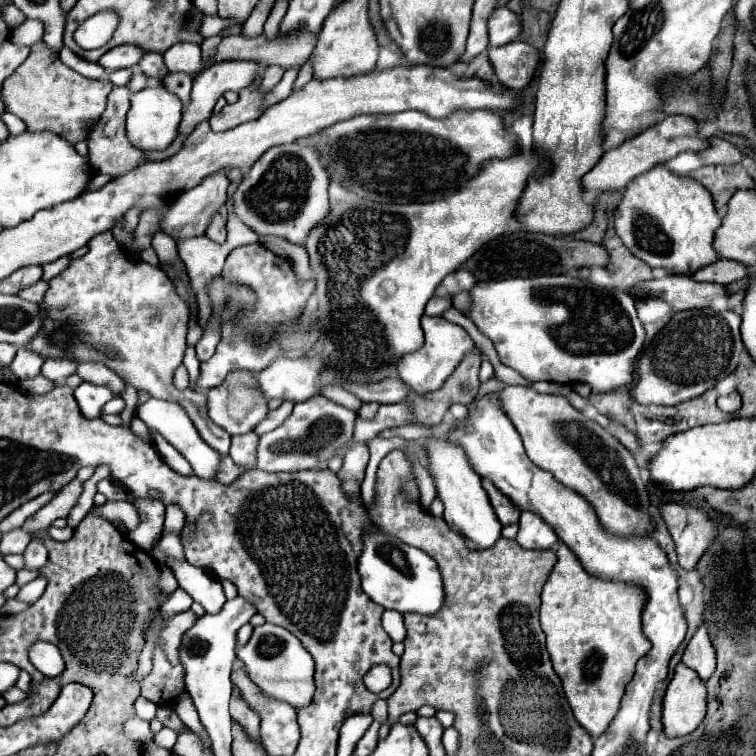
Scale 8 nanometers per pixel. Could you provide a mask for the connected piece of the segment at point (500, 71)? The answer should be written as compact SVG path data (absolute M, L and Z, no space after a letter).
M523 41L489 49L489 59L493 61L493 71L499 83L513 91L521 91L529 85L539 63L537 49Z

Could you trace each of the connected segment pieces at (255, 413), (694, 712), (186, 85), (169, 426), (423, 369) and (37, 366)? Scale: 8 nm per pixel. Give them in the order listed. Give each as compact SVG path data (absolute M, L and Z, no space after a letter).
M233 371L227 375L225 383L221 387L215 387L207 393L209 399L209 417L221 425L229 435L241 435L253 431L253 427L267 415L267 399L261 395L261 391L255 387L255 375L245 371Z
M677 665L663 699L663 731L669 739L693 733L707 713L707 689L695 671Z
M169 73L169 75L163 79L163 85L169 87L173 93L177 93L177 97L183 99L183 107L189 105L191 83L193 83L193 77L187 75L187 73Z
M149 397L143 405L139 405L137 415L143 419L143 423L149 427L149 431L161 433L161 435L191 463L191 467L193 467L193 471L195 471L197 477L201 477L201 479L213 479L221 455L219 455L217 451L213 451L213 449L201 439L201 435L197 433L195 425L191 423L191 419L189 419L189 415L185 413L183 407L179 407L179 405L173 403L173 401L163 401L163 399L153 399L153 397Z
M423 315L421 317L421 327L425 331L425 343L419 351L407 353L397 361L397 369L399 369L399 377L415 391L415 393L425 393L425 391L435 391L437 387L441 387L447 377L457 369L457 365L461 363L461 359L473 351L477 345L473 343L473 339L469 337L469 333L461 327L455 325L443 317L429 317Z
M19 349L13 363L9 365L9 371L19 379L19 381L25 381L25 379L31 379L31 377L37 377L41 373L41 365L43 365L43 359L39 355L33 355L31 351L27 349Z

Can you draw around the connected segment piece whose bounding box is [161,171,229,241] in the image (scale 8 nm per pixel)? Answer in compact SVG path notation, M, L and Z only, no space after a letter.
M219 171L217 175L209 175L209 179L205 179L205 183L185 191L177 201L173 201L163 219L161 219L161 231L171 235L175 241L181 241L181 239L191 239L191 237L201 237L205 235L207 231L207 225L211 223L213 215L221 211L221 207L225 205L227 201L227 187L229 187L229 181L225 177L225 171Z

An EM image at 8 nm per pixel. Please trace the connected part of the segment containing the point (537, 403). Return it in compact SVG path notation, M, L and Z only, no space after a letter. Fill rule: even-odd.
M507 385L503 391L499 391L499 399L501 399L501 409L505 411L505 415L511 419L511 423L519 431L529 459L535 465L539 465L541 469L553 473L553 477L559 483L563 483L565 487L569 487L575 493L579 493L581 497L585 497L593 505L595 513L599 517L599 523L603 525L603 529L607 533L629 537L629 535L647 535L655 529L655 523L649 517L649 495L647 495L645 483L639 477L639 467L637 467L633 455L615 437L611 437L607 433L607 429L603 429L595 421L585 419L581 415L581 411L577 411L567 401L567 397L543 395L529 387Z

